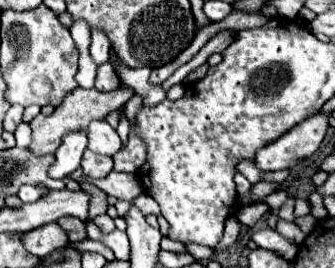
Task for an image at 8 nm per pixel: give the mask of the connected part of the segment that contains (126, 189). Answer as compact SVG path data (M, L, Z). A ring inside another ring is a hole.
M112 172L110 176L102 178L102 180L92 180L86 178L88 182L96 184L100 190L104 190L110 196L116 196L120 200L134 200L138 194L144 192L140 180L136 174L120 174L120 172Z

